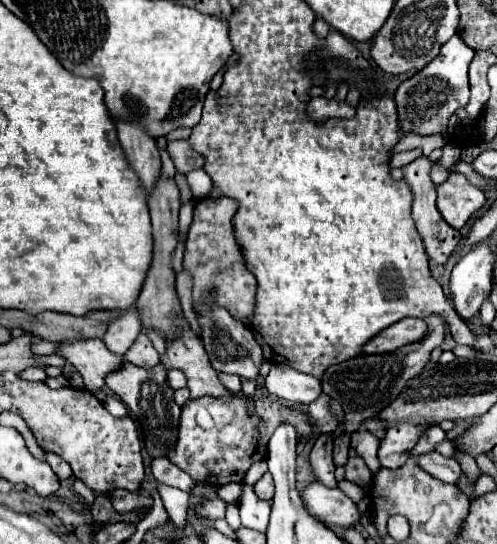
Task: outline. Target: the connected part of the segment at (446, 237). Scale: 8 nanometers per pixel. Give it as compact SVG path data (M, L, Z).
M424 156L416 158L412 164L404 166L404 178L406 182L410 184L412 192L414 192L414 204L412 204L412 216L414 216L414 222L416 222L416 228L422 236L422 242L424 242L424 250L428 254L428 258L436 264L444 264L448 260L448 256L452 254L452 250L458 246L460 242L460 232L454 230L452 226L448 226L442 218L442 214L438 212L436 206L437 191L430 180L430 168L432 168L432 162Z

